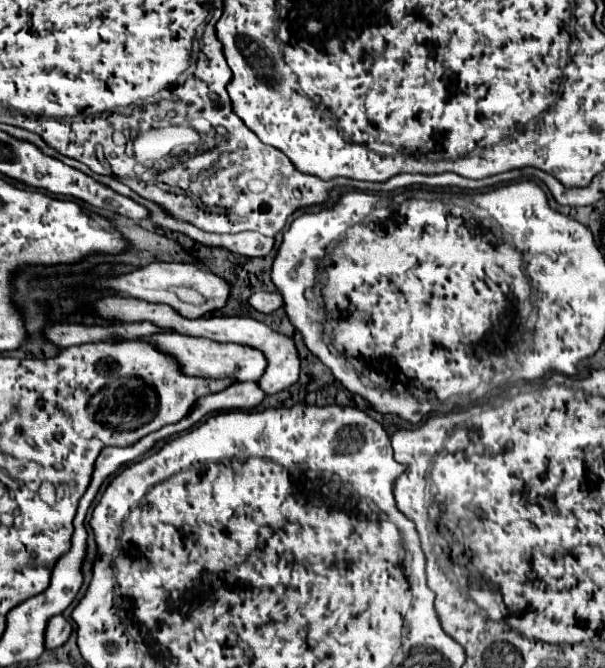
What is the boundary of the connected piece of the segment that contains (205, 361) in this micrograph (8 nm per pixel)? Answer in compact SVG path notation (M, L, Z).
M180 333L172 335L158 335L158 337L144 337L146 341L154 341L164 353L178 357L178 363L186 373L202 375L202 377L226 377L226 373L234 373L236 381L258 381L258 377L266 371L266 355L254 347L246 347L240 343L218 343L206 337L188 337Z

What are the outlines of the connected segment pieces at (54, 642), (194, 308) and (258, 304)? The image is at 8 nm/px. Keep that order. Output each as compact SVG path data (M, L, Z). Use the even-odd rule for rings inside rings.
M64 615L52 617L46 627L46 647L56 649L56 647L64 645L64 641L70 637L70 633L72 633L72 625L64 619Z
M150 263L128 275L122 275L118 279L104 281L104 287L120 291L122 295L128 295L128 297L144 299L148 303L170 305L178 315L182 315L186 319L198 319L210 311L222 309L232 291L232 285L226 279L214 275L212 271L208 271L200 265L192 265L192 263ZM184 289L188 289L188 293L196 293L202 301L190 301L190 299L180 297L180 291L184 291Z
M254 293L250 297L250 305L256 309L256 311L262 311L262 313L272 313L276 309L282 307L282 295L280 293Z

